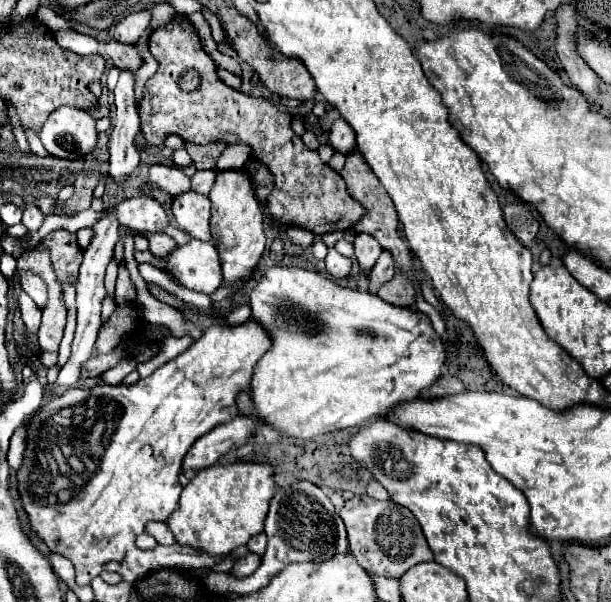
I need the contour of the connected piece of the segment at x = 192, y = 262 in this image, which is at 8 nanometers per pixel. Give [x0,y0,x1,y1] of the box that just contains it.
[135,238,223,294]

